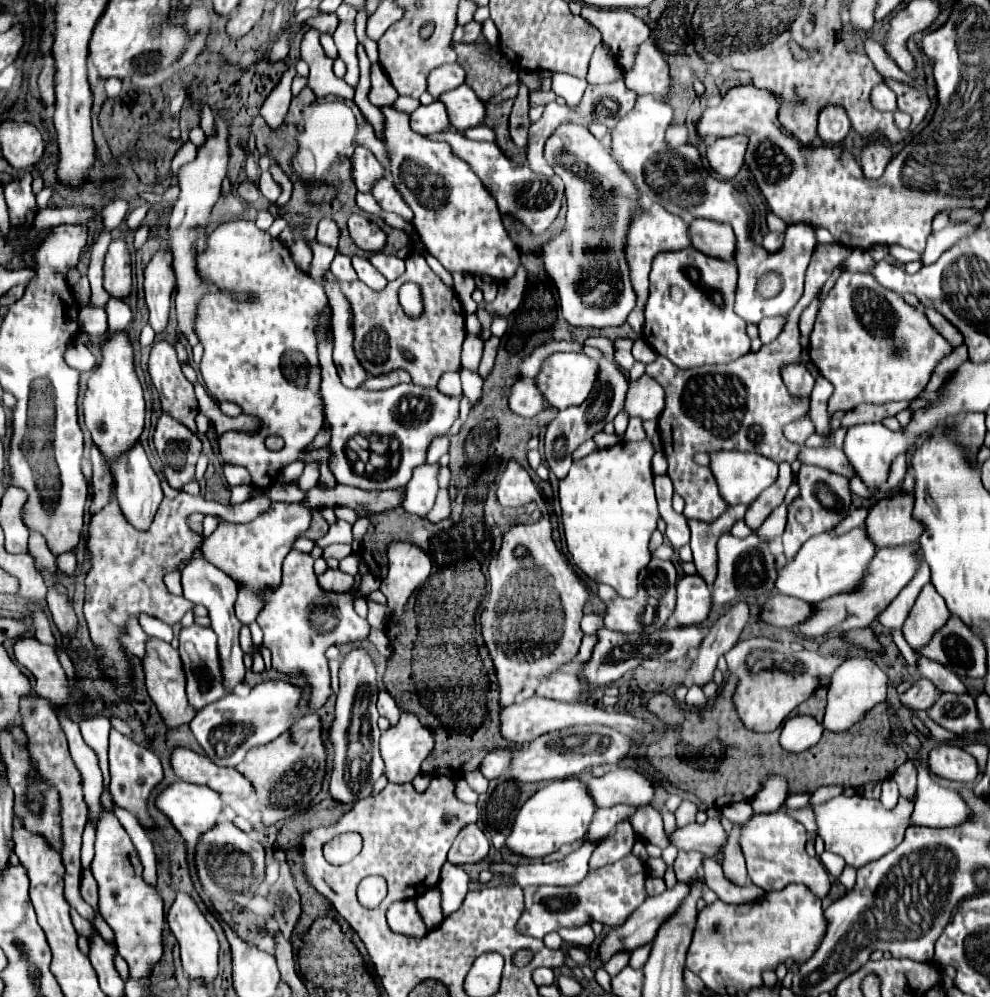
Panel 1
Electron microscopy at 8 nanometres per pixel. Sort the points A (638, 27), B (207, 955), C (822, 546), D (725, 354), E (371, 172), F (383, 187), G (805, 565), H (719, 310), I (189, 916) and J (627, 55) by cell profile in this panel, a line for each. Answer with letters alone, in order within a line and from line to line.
A J
B I
C G
D H
E
F

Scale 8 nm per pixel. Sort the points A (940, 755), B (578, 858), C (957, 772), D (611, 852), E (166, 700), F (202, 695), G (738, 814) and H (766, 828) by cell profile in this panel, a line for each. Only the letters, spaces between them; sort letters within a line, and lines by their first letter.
A C
B
D
E
F
G
H

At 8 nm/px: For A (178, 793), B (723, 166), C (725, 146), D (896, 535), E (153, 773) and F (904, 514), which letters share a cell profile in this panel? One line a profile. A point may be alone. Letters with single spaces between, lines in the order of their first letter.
A
B C
D F
E

